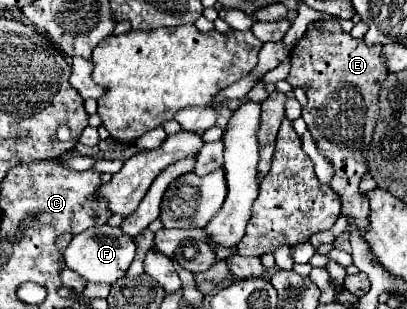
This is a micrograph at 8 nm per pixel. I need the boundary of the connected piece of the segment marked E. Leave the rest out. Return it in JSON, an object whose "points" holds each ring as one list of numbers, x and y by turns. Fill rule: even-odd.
{"points":[[316,20,308,24,304,36,290,52,292,70,288,82,302,86,308,104,302,108,302,118,316,142,316,148,334,166,330,188,340,196,342,216,360,230,360,238,368,232,368,200,360,194,358,184,366,174,366,154,372,140,374,124,378,118,378,90,386,78,388,68,382,60,382,48,368,46,364,40,356,40,346,34,338,20]]}

